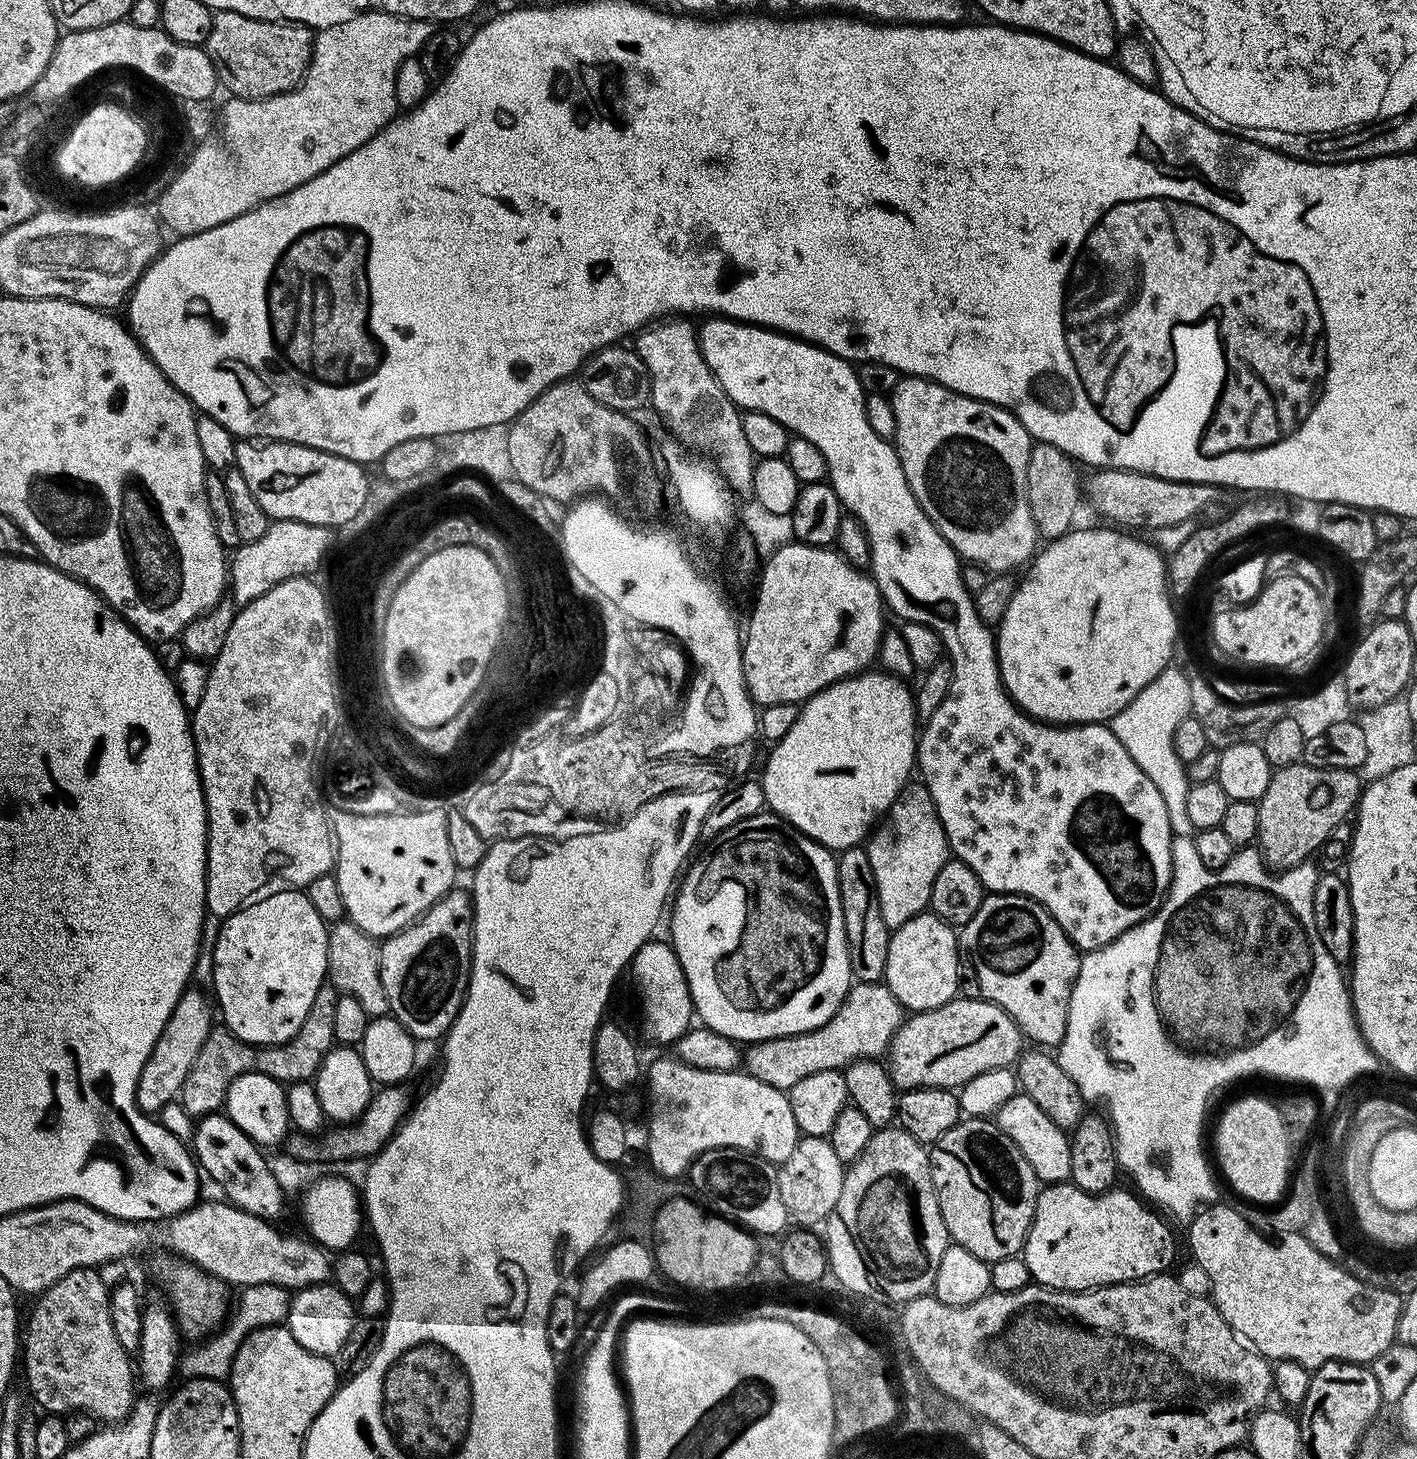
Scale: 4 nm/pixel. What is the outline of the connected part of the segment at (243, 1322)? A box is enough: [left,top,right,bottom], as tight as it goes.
[178,1284,292,1381]

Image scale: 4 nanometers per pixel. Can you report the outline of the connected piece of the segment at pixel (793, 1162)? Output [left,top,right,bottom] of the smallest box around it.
[778,1136,845,1220]

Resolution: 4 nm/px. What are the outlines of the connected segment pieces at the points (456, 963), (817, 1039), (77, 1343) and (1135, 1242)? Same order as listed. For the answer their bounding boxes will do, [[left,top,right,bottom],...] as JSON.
[[380,891,472,1041],[742,982,906,1090],[22,1268,138,1422],[1022,1182,1176,1292]]

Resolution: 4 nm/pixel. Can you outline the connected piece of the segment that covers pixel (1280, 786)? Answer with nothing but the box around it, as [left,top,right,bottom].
[1256,762,1361,874]

